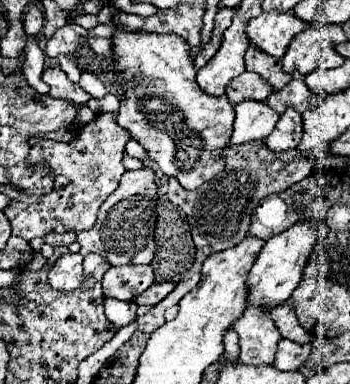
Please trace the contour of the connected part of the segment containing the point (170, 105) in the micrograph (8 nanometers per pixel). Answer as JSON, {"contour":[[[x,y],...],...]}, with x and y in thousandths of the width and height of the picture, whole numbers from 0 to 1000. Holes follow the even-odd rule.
{"contour":[[[334,78],[323,94],[317,94],[317,115],[323,115],[323,156],[311,161],[317,172],[317,188],[334,193],[334,214],[346,219],[351,229],[351,250],[346,250],[346,276],[340,276],[340,302],[334,302],[334,323],[346,333],[357,333],[420,396],[426,406],[454,427],[460,448],[471,458],[494,458],[511,469],[511,479],[529,490],[529,495],[551,495],[551,490],[569,490],[580,474],[614,464],[626,448],[637,448],[643,438],[643,417],[637,417],[637,401],[626,391],[649,385],[654,380],[654,359],[660,359],[660,339],[666,339],[666,307],[671,307],[671,286],[666,276],[654,271],[654,260],[643,250],[603,250],[591,240],[580,240],[574,229],[563,229],[563,208],[557,208],[557,172],[551,172],[551,146],[546,146],[546,120],[506,89],[426,89],[426,83],[351,83],[351,78]],[[380,208],[397,208],[397,219],[380,219]]]}

